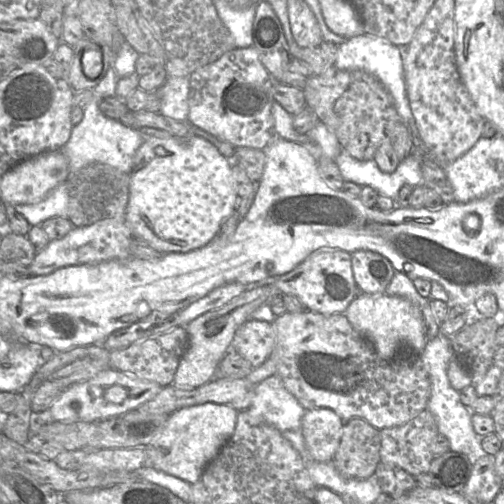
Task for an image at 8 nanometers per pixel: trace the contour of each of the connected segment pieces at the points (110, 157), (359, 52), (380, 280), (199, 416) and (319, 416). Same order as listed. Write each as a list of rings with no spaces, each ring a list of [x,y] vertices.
[[[110,66],[97,86],[93,88],[93,98],[83,108],[82,120],[72,127],[69,140],[60,149],[68,161],[68,176],[90,163],[101,163],[124,174],[130,174],[134,156],[144,137],[138,130],[106,117],[99,108],[102,99],[115,96],[118,78],[114,68]]]
[[[363,33],[345,39],[337,47],[336,60],[332,64],[339,70],[361,70],[375,76],[391,93],[398,114],[402,119],[406,119],[413,139],[413,145],[421,146],[419,143],[416,124],[412,121],[412,112],[406,92],[404,80],[404,68],[402,60],[402,49],[395,46],[389,40]]]
[[[358,250],[350,254],[353,276],[359,292],[385,293],[396,272],[391,262],[381,254],[369,250]]]
[[[206,403],[184,407],[169,415],[161,434],[147,446],[145,467],[176,476],[190,484],[201,479],[208,463],[232,436],[238,411],[225,404]]]
[[[306,410],[302,419],[302,434],[309,455],[318,462],[331,462],[343,433],[344,421],[333,410]]]

